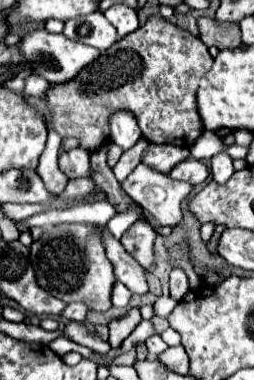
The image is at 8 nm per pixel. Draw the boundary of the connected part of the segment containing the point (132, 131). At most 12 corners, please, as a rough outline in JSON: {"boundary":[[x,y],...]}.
{"boundary":[[129,111],[111,117],[109,139],[123,151],[141,139],[141,129]]}

